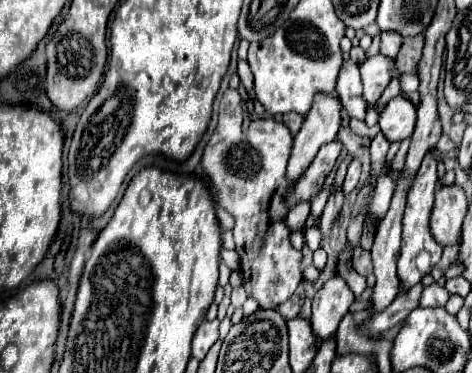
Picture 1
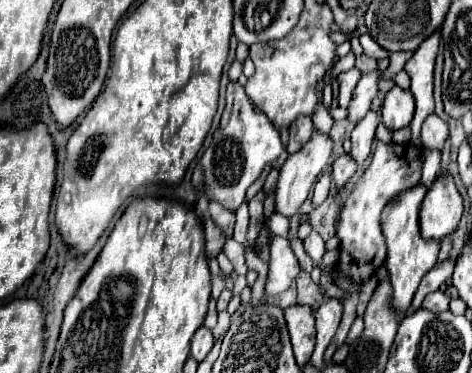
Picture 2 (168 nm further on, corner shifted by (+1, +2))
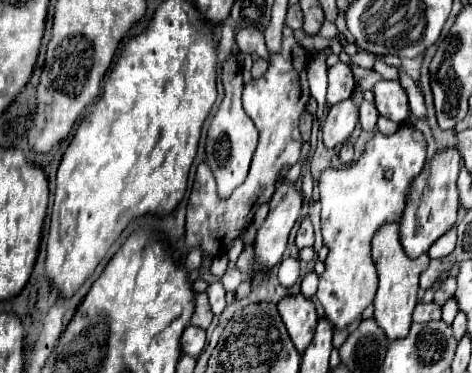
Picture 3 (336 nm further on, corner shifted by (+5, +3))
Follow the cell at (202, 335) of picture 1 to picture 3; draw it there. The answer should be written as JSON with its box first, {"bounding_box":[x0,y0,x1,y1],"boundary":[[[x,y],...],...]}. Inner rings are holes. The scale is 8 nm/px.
{"bounding_box":[180,325,206,357],"boundary":[[[188,325],[182,333],[180,347],[182,347],[182,353],[186,353],[190,357],[198,357],[206,347],[206,331],[200,327]]]}

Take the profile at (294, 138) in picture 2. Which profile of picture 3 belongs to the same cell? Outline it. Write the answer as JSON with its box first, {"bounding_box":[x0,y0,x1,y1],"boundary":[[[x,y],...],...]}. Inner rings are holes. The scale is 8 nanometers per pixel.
{"bounding_box":[300,111,314,141],"boundary":[[[304,111],[304,113],[302,113],[302,119],[300,119],[300,133],[302,133],[302,139],[304,139],[304,141],[310,141],[312,123],[314,123],[314,117],[312,117],[308,111]]]}

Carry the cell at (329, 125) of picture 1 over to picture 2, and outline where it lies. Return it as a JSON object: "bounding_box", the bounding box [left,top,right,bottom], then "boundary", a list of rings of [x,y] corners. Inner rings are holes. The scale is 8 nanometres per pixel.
{"bounding_box":[276,130,332,218],"boundary":[[[314,130],[312,138],[298,152],[288,156],[288,160],[280,168],[280,178],[278,178],[278,186],[276,186],[276,210],[280,214],[290,218],[298,212],[298,208],[302,206],[306,196],[310,194],[310,188],[314,186],[316,178],[320,176],[320,172],[328,164],[330,156],[332,156],[332,138],[330,138],[330,134],[324,134],[320,130]]]}

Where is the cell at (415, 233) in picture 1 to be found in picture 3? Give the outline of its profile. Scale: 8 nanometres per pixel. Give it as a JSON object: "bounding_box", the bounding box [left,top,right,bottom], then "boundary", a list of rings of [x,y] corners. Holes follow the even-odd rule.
{"bounding_box":[372,223,430,341],"boundary":[[[390,223],[384,225],[376,231],[374,239],[372,239],[372,259],[378,271],[378,291],[374,295],[374,319],[378,321],[378,325],[384,329],[388,341],[400,339],[402,335],[408,335],[410,331],[410,323],[412,323],[412,311],[418,303],[418,281],[420,281],[420,273],[428,267],[430,257],[428,255],[420,255],[418,259],[410,259],[400,245],[400,237],[398,237],[398,223]]]}

